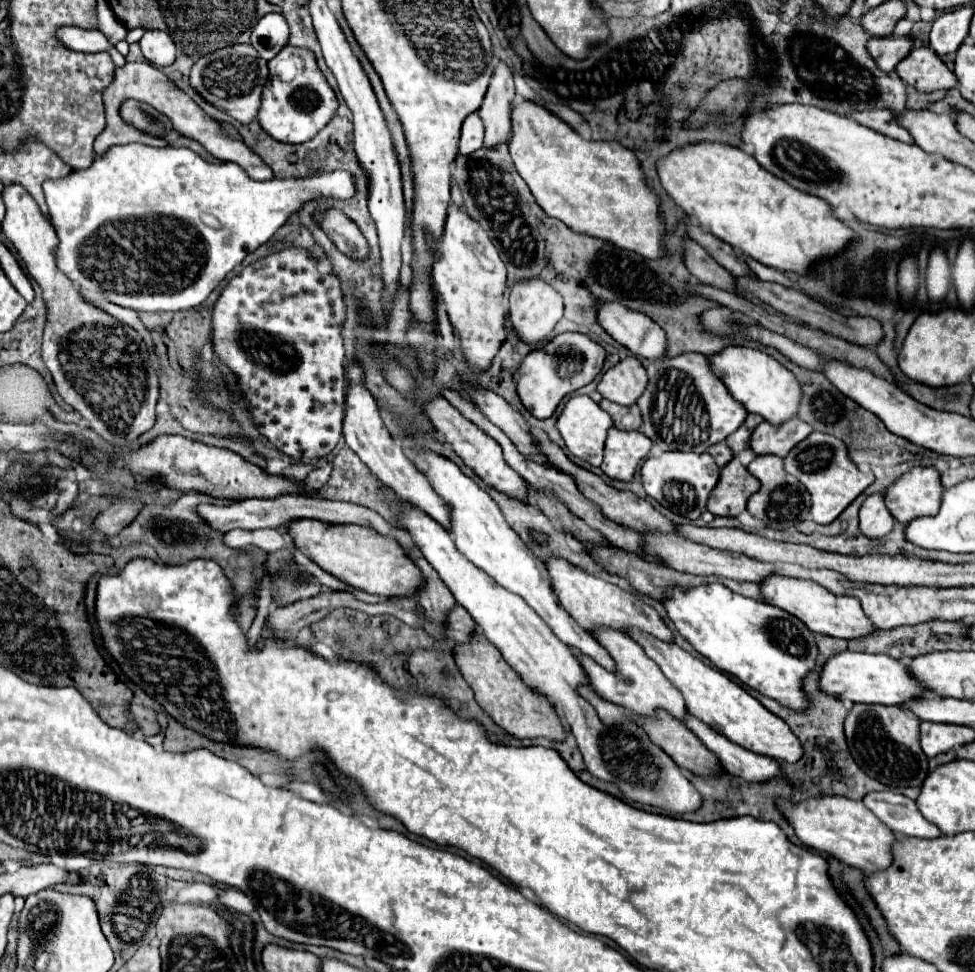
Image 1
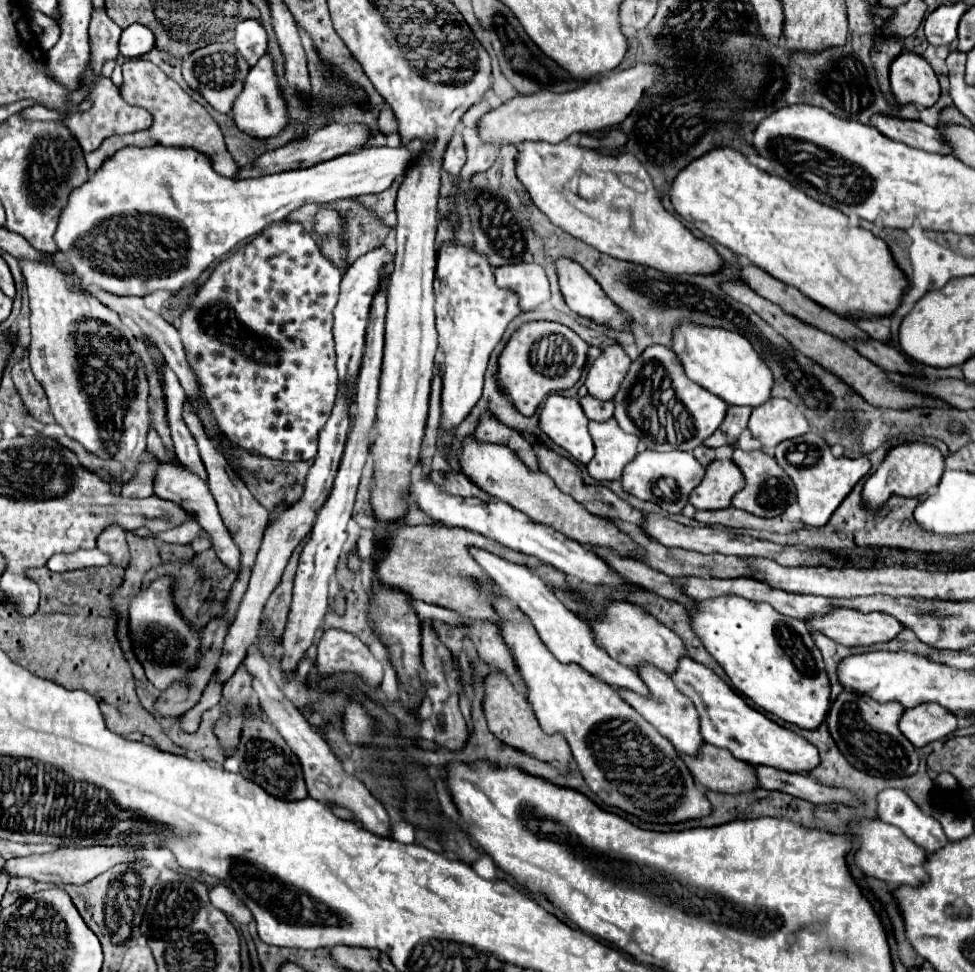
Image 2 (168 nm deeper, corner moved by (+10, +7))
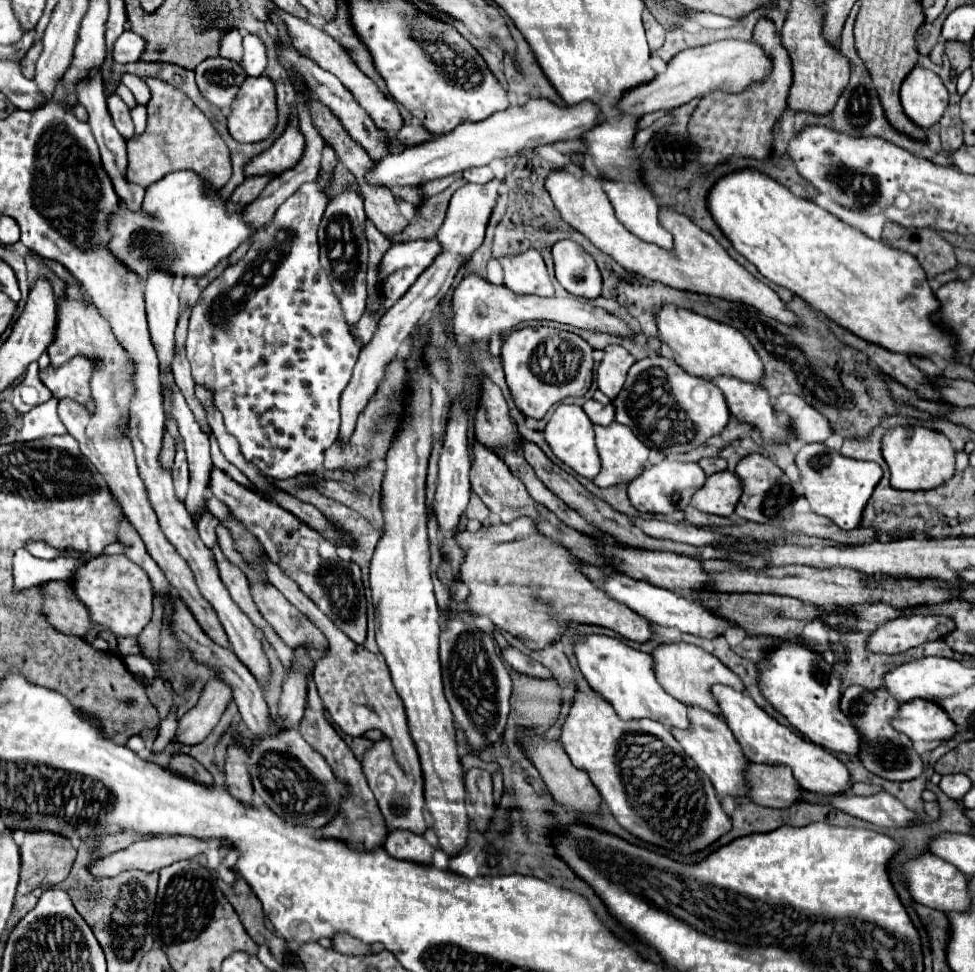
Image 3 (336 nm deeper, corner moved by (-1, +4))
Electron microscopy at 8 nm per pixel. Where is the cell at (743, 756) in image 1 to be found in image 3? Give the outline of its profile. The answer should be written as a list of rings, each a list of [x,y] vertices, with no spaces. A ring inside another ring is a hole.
[[[799,789],[799,791],[801,791],[801,797],[809,803],[831,805],[837,811],[849,813],[853,817],[859,817],[859,819],[869,821],[879,827],[901,827],[915,819],[913,813],[909,809],[905,809],[905,805],[901,801],[897,801],[893,795],[889,795],[885,791],[879,791],[869,797],[853,795],[849,791],[837,793],[837,795],[817,795],[817,793],[809,793],[805,789]]]

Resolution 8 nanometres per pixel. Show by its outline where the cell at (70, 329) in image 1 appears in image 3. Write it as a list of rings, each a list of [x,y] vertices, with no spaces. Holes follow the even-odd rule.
[[[63,297],[57,307],[57,335],[55,335],[53,343],[47,347],[47,353],[49,353],[51,367],[61,367],[63,363],[71,361],[77,355],[89,357],[89,361],[93,361],[91,393],[93,393],[95,409],[93,411],[85,409],[85,405],[77,405],[77,401],[73,401],[73,399],[61,399],[59,401],[59,417],[63,421],[63,425],[67,427],[67,431],[71,433],[71,437],[77,439],[81,453],[105,477],[113,497],[121,503],[125,517],[129,517],[129,523],[141,535],[141,539],[147,547],[147,553],[157,561],[157,565],[165,573],[167,581],[179,591],[181,599],[185,601],[189,611],[195,615],[201,629],[217,645],[229,647],[227,635],[217,619],[217,613],[201,597],[189,565],[185,565],[185,561],[181,561],[181,557],[177,557],[177,549],[173,549],[173,545],[169,545],[169,539],[165,537],[165,533],[161,533],[157,513],[151,507],[145,483],[141,481],[141,477],[137,473],[137,459],[135,459],[133,443],[129,437],[129,423],[125,425],[125,429],[121,427],[123,417],[129,415],[129,401],[133,397],[133,361],[129,361],[129,353],[125,353],[125,349],[121,349],[121,343],[117,341],[117,337],[113,337],[113,331],[109,329],[109,321],[105,321],[105,317],[101,317],[101,311],[91,301],[73,301],[69,297]]]

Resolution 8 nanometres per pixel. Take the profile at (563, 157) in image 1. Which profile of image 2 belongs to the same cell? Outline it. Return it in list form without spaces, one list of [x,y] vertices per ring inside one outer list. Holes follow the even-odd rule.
[[[566,140],[566,142],[560,142],[560,144],[526,142],[526,144],[522,144],[522,148],[520,148],[518,162],[516,162],[516,172],[518,172],[520,182],[526,186],[530,198],[532,198],[534,204],[538,206],[538,210],[544,212],[544,214],[550,218],[552,224],[560,226],[564,232],[568,232],[570,236],[574,236],[574,238],[578,238],[578,240],[590,244],[592,248],[596,248],[596,250],[602,252],[602,254],[608,254],[608,256],[612,256],[612,258],[616,258],[616,260],[626,260],[626,262],[632,262],[632,264],[650,266],[650,268],[654,268],[654,270],[662,270],[662,272],[668,272],[668,274],[690,274],[690,276],[698,276],[698,274],[702,276],[702,274],[706,274],[706,276],[708,276],[708,274],[720,272],[722,266],[724,266],[724,262],[722,262],[722,258],[718,256],[718,252],[716,252],[706,240],[696,238],[696,236],[694,236],[694,234],[692,234],[692,232],[690,232],[676,216],[672,216],[672,214],[662,206],[660,196],[658,196],[658,192],[656,192],[656,188],[654,188],[654,184],[652,184],[650,174],[648,174],[646,168],[640,164],[640,160],[638,160],[636,156],[628,154],[628,152],[620,152],[618,156],[614,156],[614,154],[602,154],[602,156],[600,156],[600,152],[596,152],[596,150],[586,150],[586,148],[580,148],[580,146],[574,146],[574,144],[570,144],[568,140]]]

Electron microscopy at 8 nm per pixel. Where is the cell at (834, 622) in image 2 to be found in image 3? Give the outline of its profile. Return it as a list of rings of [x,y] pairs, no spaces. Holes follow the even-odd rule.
[[[939,615],[897,617],[877,627],[867,637],[867,649],[873,653],[903,653],[911,647],[935,641],[953,629],[955,623],[949,617]]]

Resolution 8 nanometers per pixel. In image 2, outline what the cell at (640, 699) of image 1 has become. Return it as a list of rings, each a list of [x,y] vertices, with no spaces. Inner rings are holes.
[[[642,666],[640,668],[640,678],[646,682],[646,686],[650,688],[650,698],[638,698],[638,694],[630,694],[628,690],[620,690],[622,698],[634,708],[638,710],[654,728],[658,728],[658,732],[668,738],[674,748],[680,752],[680,754],[686,754],[686,756],[698,756],[700,754],[700,748],[704,746],[704,738],[700,734],[700,718],[698,718],[698,712],[692,704],[690,698],[686,698],[682,692],[678,692],[678,688],[674,686],[674,682],[670,680],[670,676],[662,674],[658,668],[654,666]]]

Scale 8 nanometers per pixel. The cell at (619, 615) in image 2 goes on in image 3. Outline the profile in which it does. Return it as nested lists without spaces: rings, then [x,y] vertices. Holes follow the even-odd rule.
[[[663,643],[651,651],[651,657],[653,657],[653,673],[657,681],[661,683],[661,687],[685,705],[699,705],[719,715],[719,707],[713,695],[709,693],[709,687],[715,683],[723,683],[723,685],[733,685],[733,689],[743,691],[741,679],[731,669],[727,669],[717,657],[703,651],[701,647],[695,647],[689,643]]]

